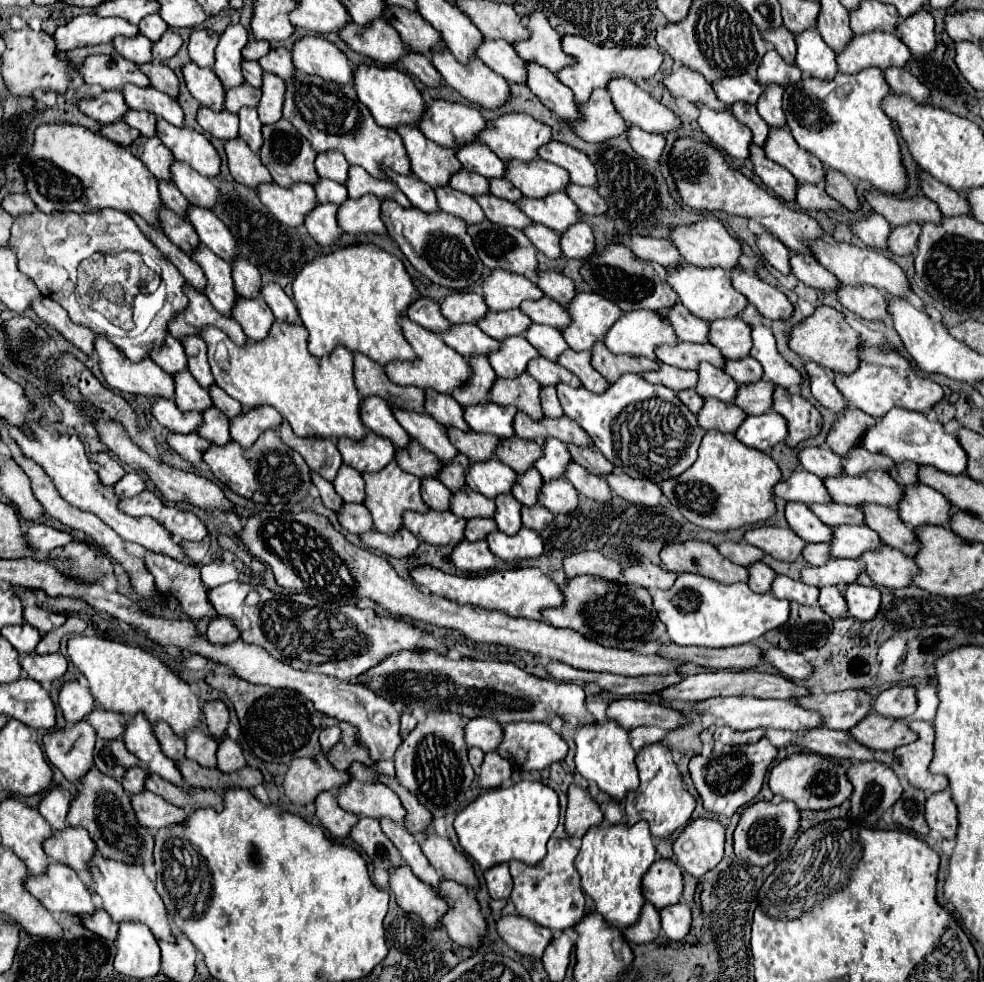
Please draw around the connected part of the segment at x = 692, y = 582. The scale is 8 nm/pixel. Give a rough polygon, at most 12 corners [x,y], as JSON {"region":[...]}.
{"region":[[679,574],[651,592],[679,646],[759,640],[789,602]]}

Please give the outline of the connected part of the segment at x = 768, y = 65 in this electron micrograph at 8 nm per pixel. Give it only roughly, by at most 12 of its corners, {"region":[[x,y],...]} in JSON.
{"region":[[767,50],[757,70],[763,86],[799,84],[801,70]]}

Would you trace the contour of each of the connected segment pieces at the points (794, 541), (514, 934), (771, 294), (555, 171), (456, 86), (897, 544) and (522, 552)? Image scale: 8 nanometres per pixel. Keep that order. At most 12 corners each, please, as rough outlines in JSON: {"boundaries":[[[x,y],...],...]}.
{"boundaries":[[[791,528],[747,530],[745,540],[781,562],[803,560]],[[503,916],[497,932],[515,952],[541,958],[555,940],[523,916]],[[745,270],[731,280],[763,318],[789,320],[789,298]],[[541,158],[507,164],[507,178],[527,198],[567,192],[565,168]],[[451,52],[431,62],[445,84],[473,104],[497,110],[511,100],[507,80]],[[869,504],[865,524],[911,558],[921,544],[893,508]],[[521,528],[515,536],[487,536],[491,552],[505,562],[539,558],[539,534]]]}

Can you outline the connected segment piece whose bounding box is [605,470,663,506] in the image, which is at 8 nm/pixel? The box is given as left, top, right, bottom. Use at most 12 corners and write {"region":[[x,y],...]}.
{"region":[[621,470],[605,480],[631,504],[657,506],[663,492],[651,480],[635,480]]}

